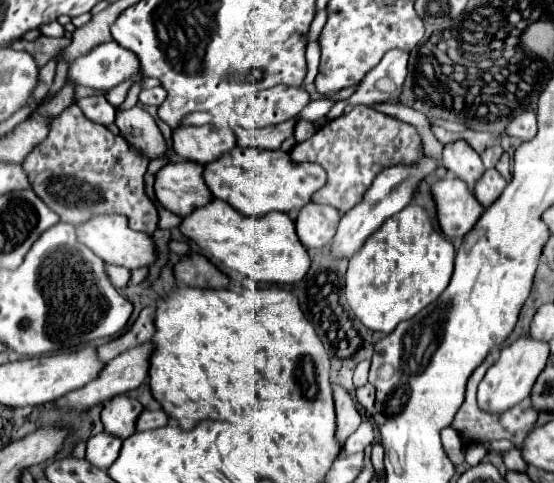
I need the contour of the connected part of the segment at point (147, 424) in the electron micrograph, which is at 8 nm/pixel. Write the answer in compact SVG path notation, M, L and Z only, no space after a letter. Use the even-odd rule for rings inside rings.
M144 409L142 415L138 417L138 425L136 425L136 431L148 431L148 429L158 429L158 427L164 427L168 425L168 415L162 411L162 409L156 409L156 411L150 411L150 409Z

